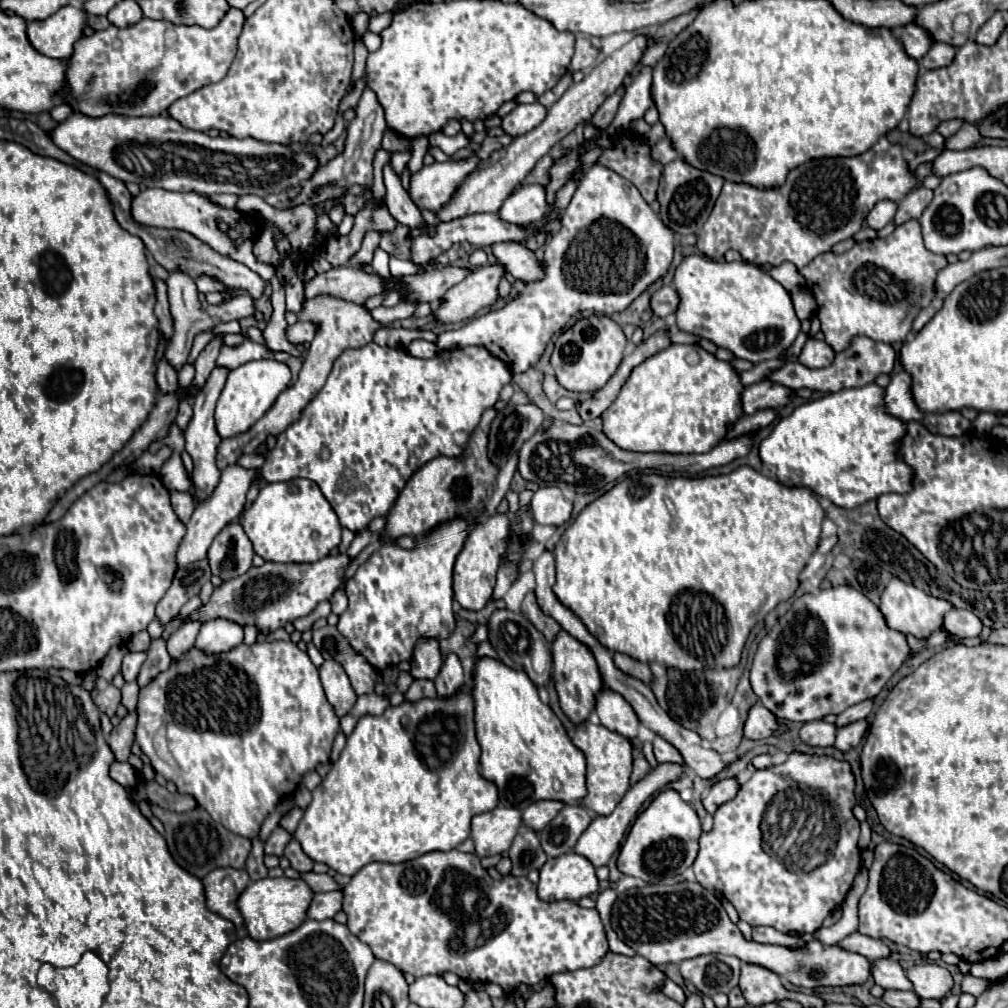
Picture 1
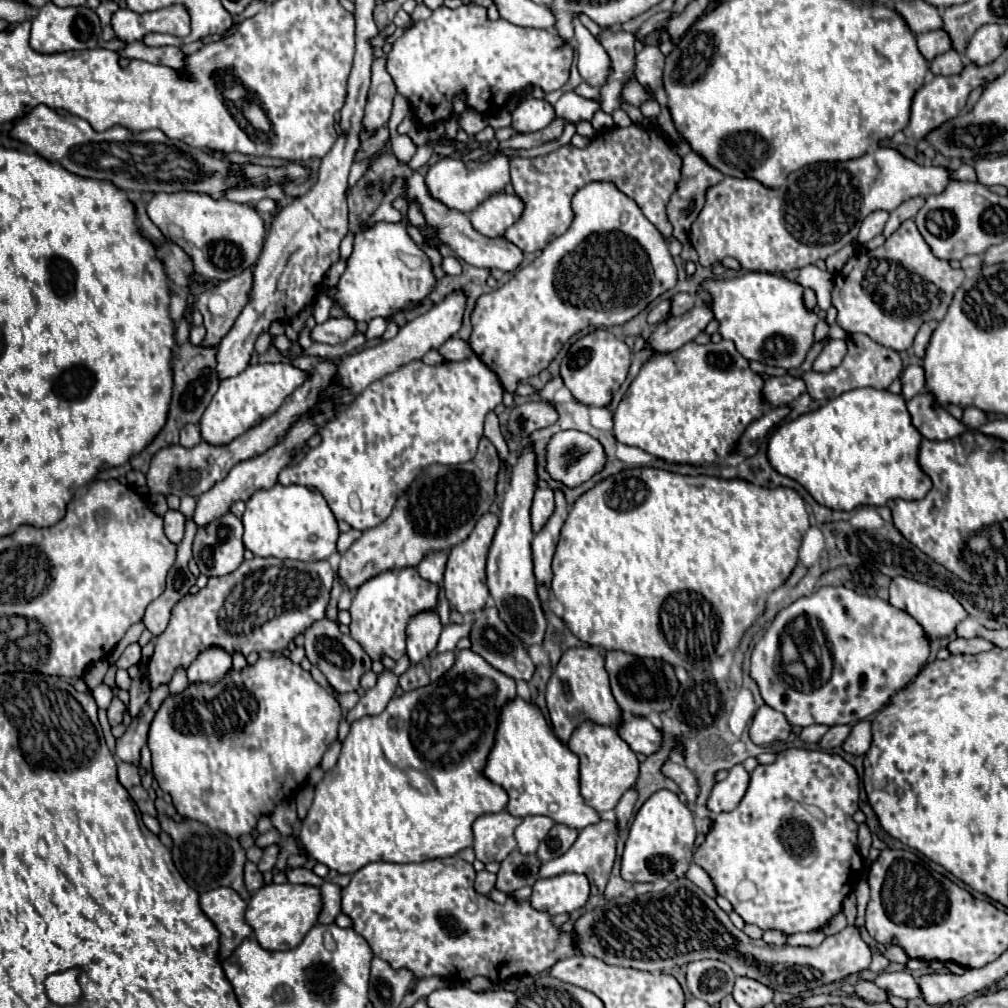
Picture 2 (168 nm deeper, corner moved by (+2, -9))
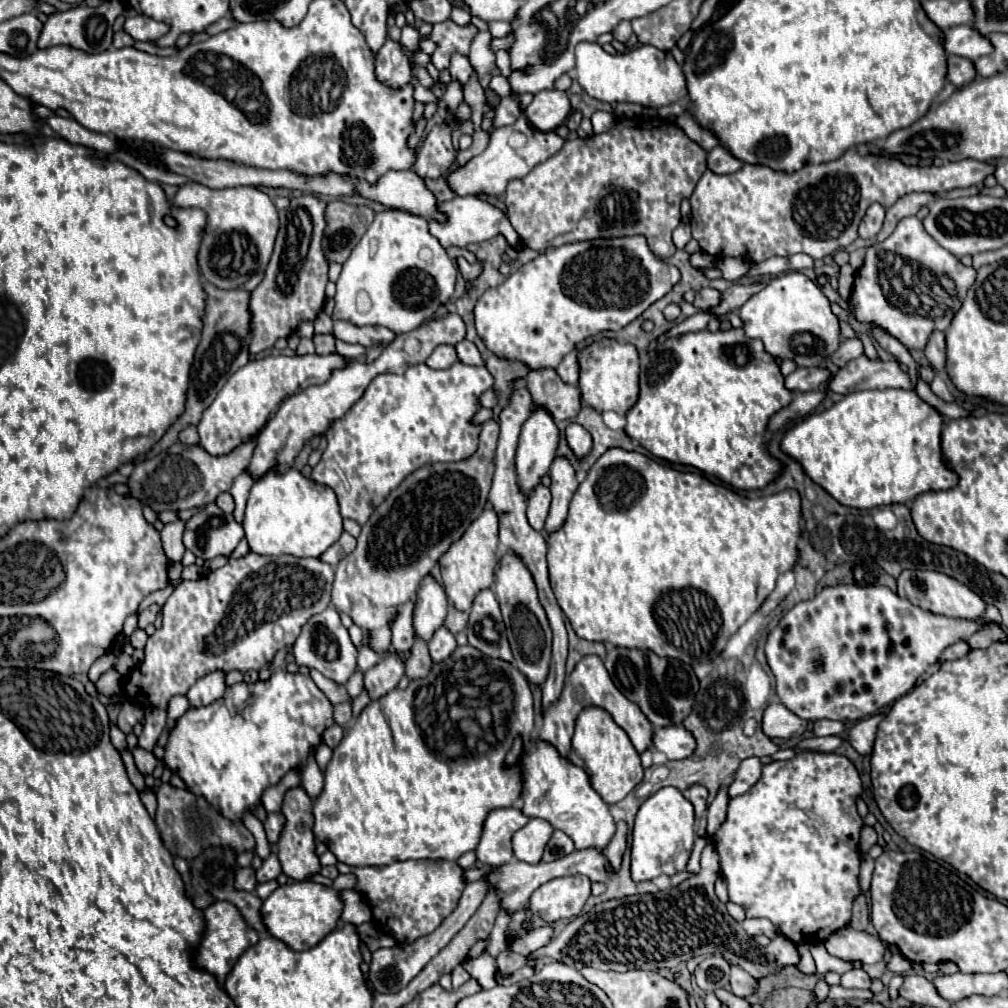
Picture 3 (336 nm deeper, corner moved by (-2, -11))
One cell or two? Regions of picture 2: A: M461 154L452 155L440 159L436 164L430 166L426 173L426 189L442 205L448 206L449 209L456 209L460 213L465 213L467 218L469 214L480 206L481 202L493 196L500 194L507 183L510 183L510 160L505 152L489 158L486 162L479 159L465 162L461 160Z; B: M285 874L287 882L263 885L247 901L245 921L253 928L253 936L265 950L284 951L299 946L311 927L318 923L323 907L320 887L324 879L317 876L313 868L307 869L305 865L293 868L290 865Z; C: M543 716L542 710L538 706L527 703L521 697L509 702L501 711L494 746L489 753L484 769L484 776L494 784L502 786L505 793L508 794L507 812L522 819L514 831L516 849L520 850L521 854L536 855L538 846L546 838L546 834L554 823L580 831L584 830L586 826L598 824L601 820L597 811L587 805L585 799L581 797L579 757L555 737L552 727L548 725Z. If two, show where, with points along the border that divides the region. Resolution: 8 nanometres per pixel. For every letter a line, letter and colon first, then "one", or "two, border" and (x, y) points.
A: one
B: two, border (287, 881), (303, 883), (319, 887)
C: two, border (521, 818), (525, 815), (539, 814), (546, 815), (554, 822)

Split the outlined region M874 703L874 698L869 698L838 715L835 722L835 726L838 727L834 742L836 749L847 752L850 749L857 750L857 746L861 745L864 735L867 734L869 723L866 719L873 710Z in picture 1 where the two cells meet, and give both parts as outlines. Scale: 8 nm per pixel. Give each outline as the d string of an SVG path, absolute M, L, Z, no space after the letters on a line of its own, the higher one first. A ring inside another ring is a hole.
M869 698L865 701L861 701L861 703L852 705L851 707L845 709L843 714L838 715L835 726L844 727L845 725L849 725L849 723L853 723L854 721L867 719L873 710L874 703L874 698Z
M862 719L844 727L838 727L834 747L839 751L857 750L857 746L861 745L864 735L867 734L868 726L866 719Z

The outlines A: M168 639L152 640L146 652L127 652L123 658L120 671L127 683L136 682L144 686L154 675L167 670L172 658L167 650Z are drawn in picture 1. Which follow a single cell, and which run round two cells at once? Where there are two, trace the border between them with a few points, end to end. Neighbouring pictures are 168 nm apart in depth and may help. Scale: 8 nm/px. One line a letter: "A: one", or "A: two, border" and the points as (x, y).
A: two, border (146, 652), (145, 660), (136, 676), (136, 681)

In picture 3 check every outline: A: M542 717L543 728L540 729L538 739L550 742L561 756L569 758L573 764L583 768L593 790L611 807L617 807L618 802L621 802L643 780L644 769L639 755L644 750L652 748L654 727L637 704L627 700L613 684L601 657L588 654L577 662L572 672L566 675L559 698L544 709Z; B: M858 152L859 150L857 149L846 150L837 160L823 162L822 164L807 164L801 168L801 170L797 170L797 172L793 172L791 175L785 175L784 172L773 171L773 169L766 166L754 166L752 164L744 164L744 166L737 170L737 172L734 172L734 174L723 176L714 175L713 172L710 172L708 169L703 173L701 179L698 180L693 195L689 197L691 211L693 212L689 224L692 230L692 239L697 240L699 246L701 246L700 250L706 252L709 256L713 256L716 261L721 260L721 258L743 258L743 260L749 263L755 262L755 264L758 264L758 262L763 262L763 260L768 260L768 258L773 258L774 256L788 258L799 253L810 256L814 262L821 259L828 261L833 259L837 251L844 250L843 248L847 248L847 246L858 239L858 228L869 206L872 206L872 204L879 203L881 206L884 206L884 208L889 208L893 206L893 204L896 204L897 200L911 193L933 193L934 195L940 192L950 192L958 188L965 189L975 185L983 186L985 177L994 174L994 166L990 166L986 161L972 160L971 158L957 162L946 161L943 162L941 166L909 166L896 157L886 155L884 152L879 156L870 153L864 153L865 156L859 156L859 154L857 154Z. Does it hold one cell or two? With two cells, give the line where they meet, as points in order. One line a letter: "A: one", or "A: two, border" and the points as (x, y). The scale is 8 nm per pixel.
A: two, border (639, 753), (610, 715), (604, 709), (591, 705), (576, 716), (571, 745), (566, 756)
B: one

